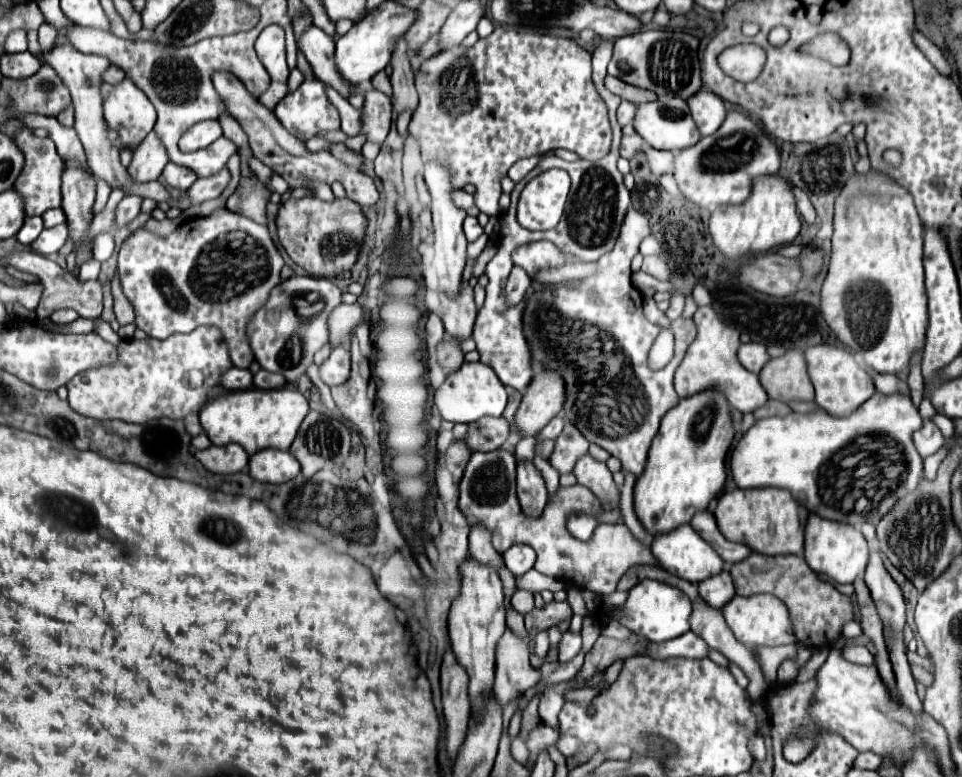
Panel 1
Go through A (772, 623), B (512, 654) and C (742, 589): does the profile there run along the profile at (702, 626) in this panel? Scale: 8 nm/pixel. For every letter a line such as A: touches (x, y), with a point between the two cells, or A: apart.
A: touches (733, 634)
B: apart
C: apart

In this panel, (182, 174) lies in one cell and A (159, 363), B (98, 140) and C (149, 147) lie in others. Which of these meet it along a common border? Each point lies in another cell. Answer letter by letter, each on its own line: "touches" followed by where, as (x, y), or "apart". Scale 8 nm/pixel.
A: apart
B: touches (164, 184)
C: touches (162, 169)

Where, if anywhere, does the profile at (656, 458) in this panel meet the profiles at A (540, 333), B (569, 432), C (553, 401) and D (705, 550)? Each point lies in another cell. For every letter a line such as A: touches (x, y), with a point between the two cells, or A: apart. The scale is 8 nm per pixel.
A: touches (654, 437)
B: apart
C: apart
D: touches (671, 530)

